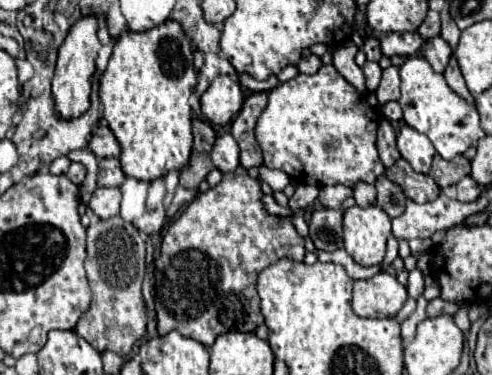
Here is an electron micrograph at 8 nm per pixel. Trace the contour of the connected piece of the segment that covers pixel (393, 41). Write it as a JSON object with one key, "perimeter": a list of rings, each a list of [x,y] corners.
{"perimeter":[[[386,33],[380,37],[380,51],[386,57],[402,55],[410,57],[414,55],[422,45],[422,39],[418,33]]]}

